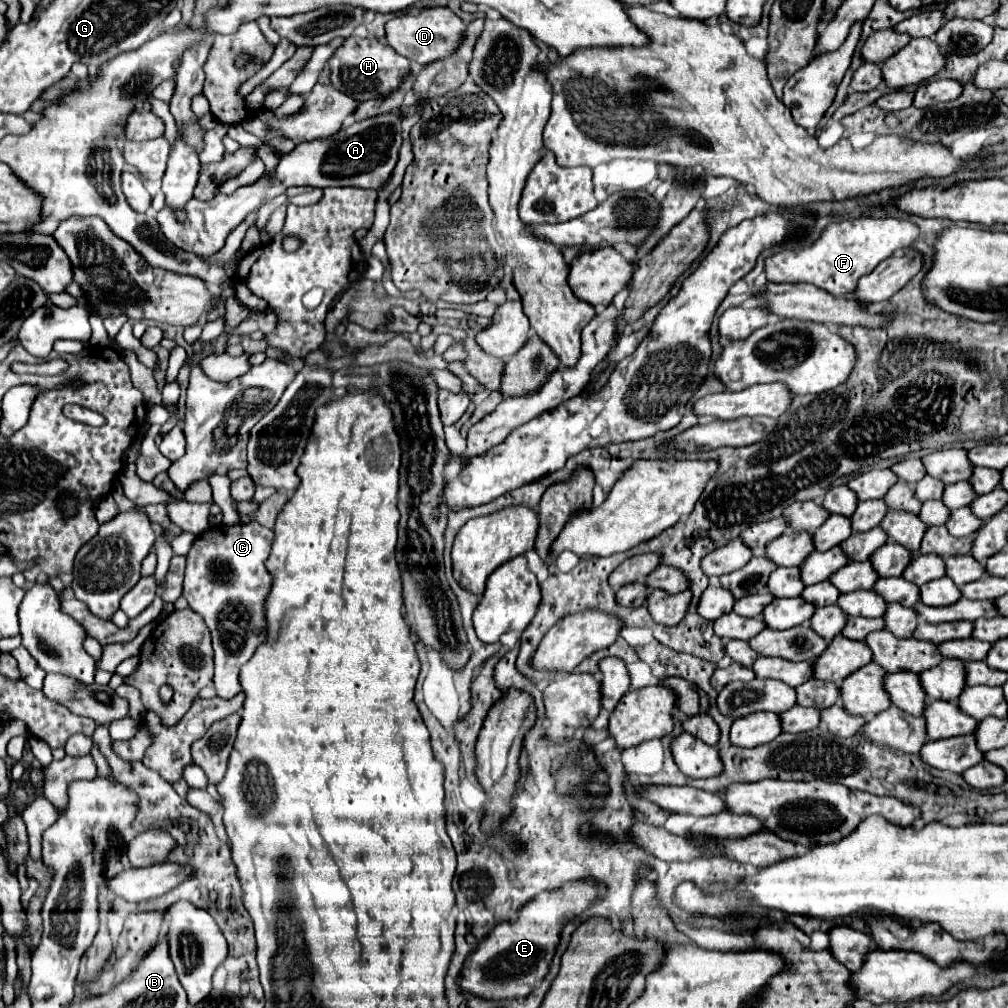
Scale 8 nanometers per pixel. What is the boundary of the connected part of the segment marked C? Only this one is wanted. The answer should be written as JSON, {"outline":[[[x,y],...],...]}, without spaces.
{"outline":[[[259,522],[249,524],[235,524],[235,526],[215,526],[195,538],[189,554],[187,554],[187,570],[185,570],[185,584],[183,596],[189,602],[189,608],[201,614],[205,620],[215,650],[215,678],[213,684],[217,688],[217,696],[233,698],[241,692],[239,670],[241,666],[253,656],[253,652],[265,644],[267,640],[267,620],[265,620],[265,600],[271,590],[273,576],[267,570],[267,556],[271,554],[271,544],[275,540],[273,530],[263,528]]]}

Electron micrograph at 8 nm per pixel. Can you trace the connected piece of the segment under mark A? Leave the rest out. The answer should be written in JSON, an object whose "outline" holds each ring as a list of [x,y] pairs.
{"outline":[[[395,108],[389,114],[375,116],[369,120],[353,122],[343,126],[335,136],[323,140],[309,140],[295,146],[293,152],[281,158],[279,166],[273,172],[265,172],[255,184],[239,188],[235,194],[225,196],[217,194],[209,202],[191,200],[187,204],[187,220],[177,222],[171,208],[163,208],[157,214],[157,222],[161,232],[171,240],[177,248],[187,248],[189,252],[199,252],[199,256],[211,256],[219,248],[223,248],[225,238],[231,230],[235,230],[251,212],[257,212],[263,204],[285,194],[291,186],[311,186],[311,188],[327,188],[327,186],[355,186],[355,188],[371,188],[383,190],[389,184],[391,172],[397,164],[399,148],[401,148],[401,110]]]}

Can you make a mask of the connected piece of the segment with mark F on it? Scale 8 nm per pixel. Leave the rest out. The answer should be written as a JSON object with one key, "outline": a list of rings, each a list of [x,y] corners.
{"outline":[[[853,218],[827,224],[819,238],[801,248],[785,248],[767,256],[767,280],[781,282],[807,282],[827,290],[833,296],[854,299],[857,280],[875,270],[875,266],[897,250],[907,250],[919,238],[919,226],[899,218]]]}

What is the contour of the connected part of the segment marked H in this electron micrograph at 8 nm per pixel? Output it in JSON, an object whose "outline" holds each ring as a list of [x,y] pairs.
{"outline":[[[357,36],[347,38],[335,50],[335,54],[329,58],[327,66],[331,70],[331,84],[337,90],[353,96],[359,102],[379,98],[379,96],[387,96],[389,92],[393,92],[399,86],[399,78],[411,70],[411,62],[407,58],[403,58],[401,54],[397,54],[385,42],[363,40],[363,38],[357,38]]]}

